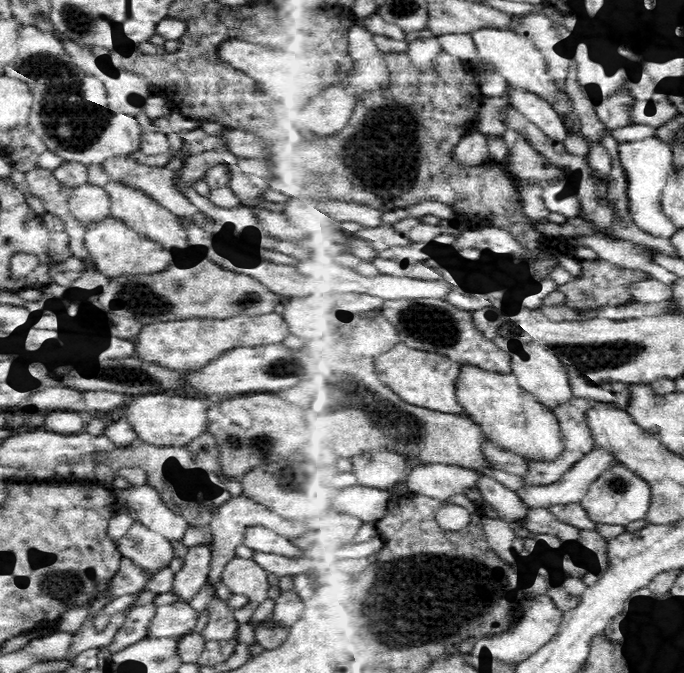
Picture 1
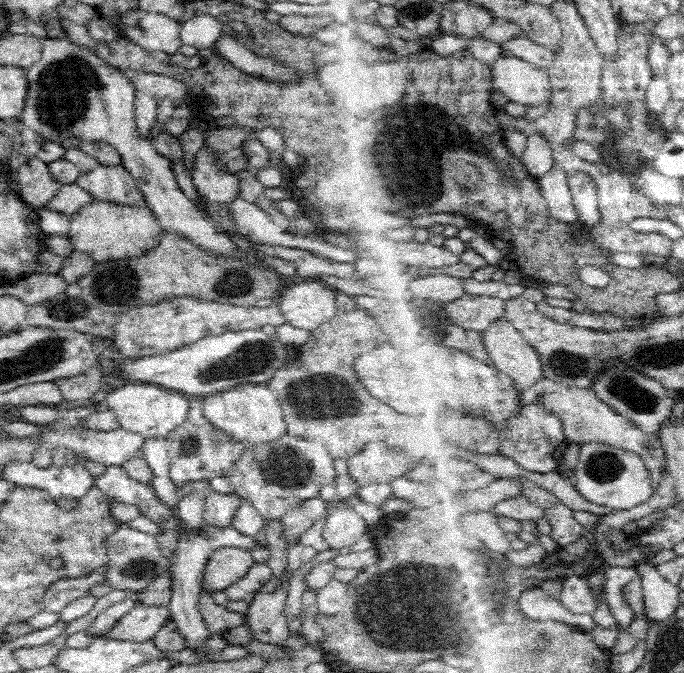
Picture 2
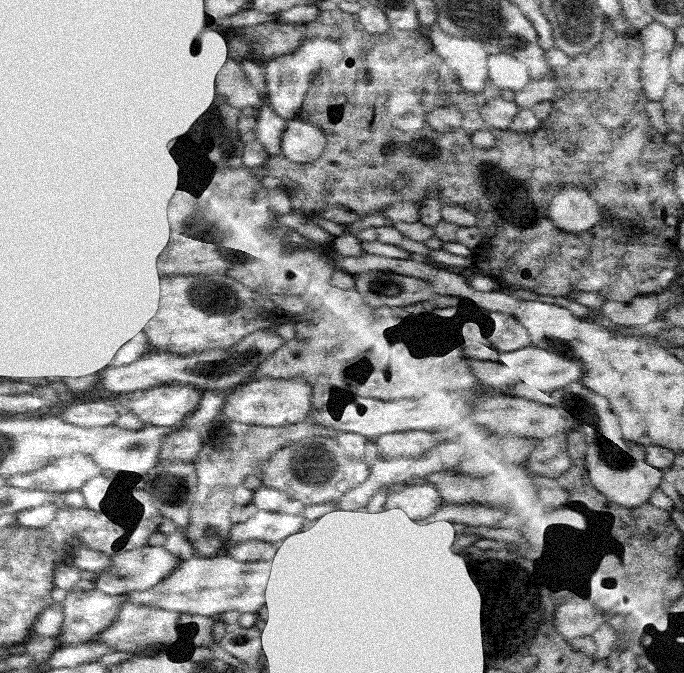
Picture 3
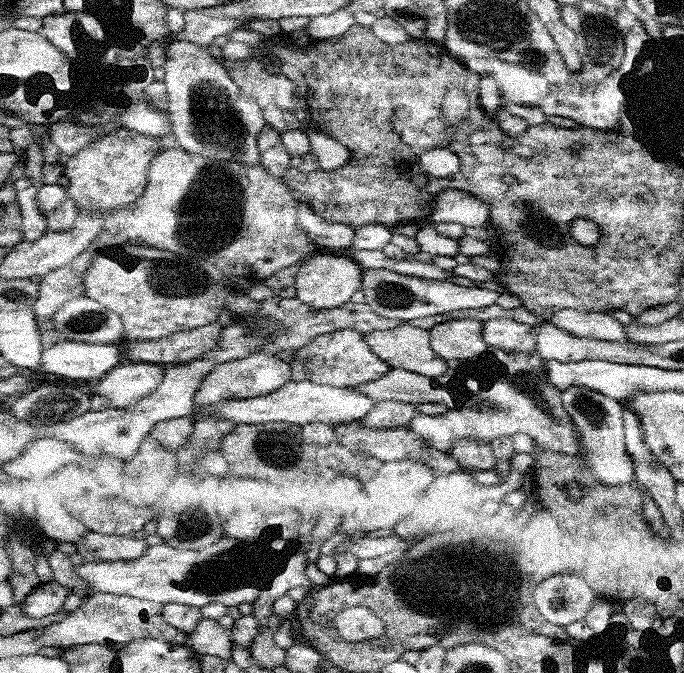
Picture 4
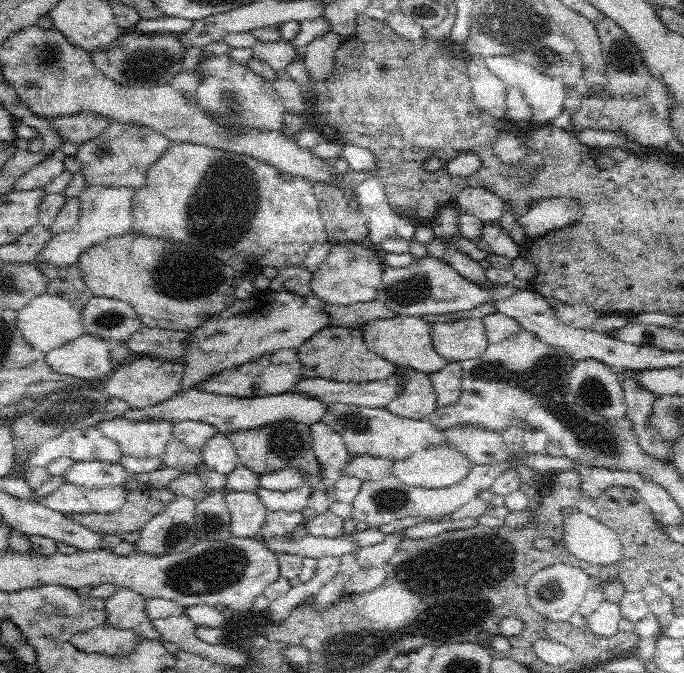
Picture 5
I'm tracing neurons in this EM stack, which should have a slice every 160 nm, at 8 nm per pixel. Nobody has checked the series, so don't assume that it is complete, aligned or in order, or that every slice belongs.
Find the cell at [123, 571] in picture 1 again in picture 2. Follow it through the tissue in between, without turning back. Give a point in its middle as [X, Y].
[65, 591]

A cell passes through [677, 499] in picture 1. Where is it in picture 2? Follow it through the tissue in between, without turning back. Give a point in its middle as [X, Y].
[586, 419]

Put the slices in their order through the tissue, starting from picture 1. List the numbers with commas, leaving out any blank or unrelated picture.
1, 2, 3, 4, 5

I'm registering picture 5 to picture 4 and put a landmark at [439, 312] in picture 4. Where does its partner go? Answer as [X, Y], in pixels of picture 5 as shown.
[450, 313]

